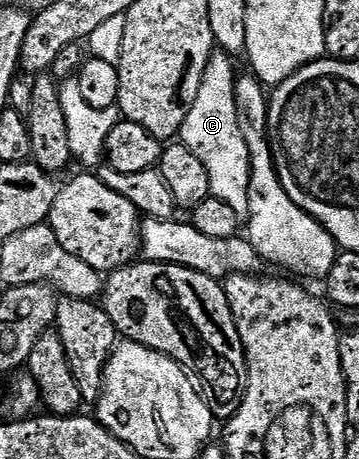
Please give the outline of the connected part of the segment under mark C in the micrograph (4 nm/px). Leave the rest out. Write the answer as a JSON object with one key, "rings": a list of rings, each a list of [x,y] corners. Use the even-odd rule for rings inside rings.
{"rings":[[[214,50],[213,55],[209,58],[207,69],[203,73],[203,85],[199,85],[199,97],[195,97],[195,105],[191,105],[191,113],[187,113],[187,121],[183,121],[181,126],[180,142],[187,145],[187,149],[191,149],[191,153],[195,153],[195,157],[199,157],[199,161],[203,161],[204,167],[207,169],[207,177],[211,177],[210,196],[219,201],[223,201],[226,205],[231,205],[231,209],[235,209],[235,213],[242,217],[248,216],[249,213],[249,182],[251,181],[251,157],[247,149],[247,141],[243,141],[243,129],[239,129],[239,113],[237,112],[237,102],[235,101],[235,85],[239,78],[239,71],[233,68],[234,60],[226,55],[224,51]]]}

